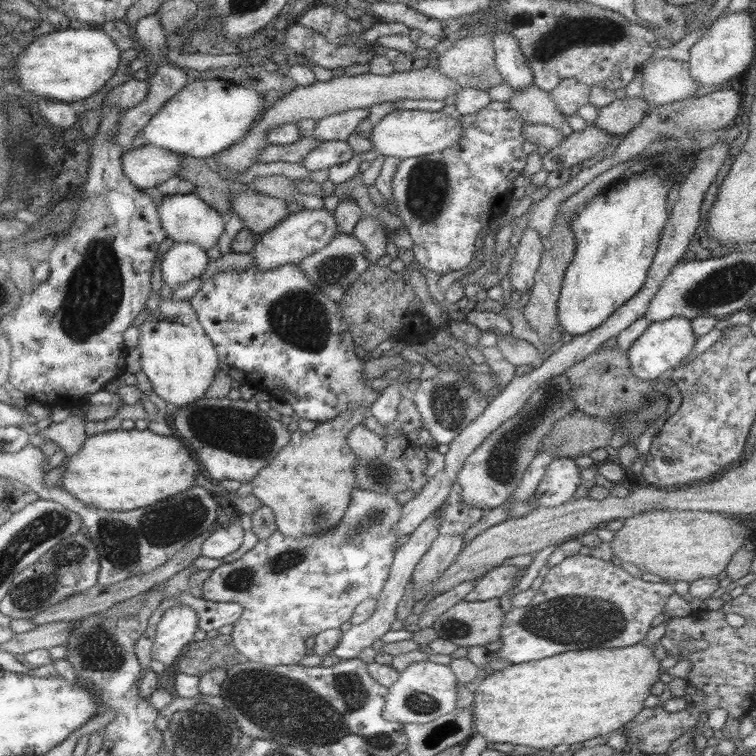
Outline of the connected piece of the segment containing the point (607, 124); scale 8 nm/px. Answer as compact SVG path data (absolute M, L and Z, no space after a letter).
M643 96L617 99L599 109L593 124L604 134L628 134L640 124L651 107L650 102L646 102Z

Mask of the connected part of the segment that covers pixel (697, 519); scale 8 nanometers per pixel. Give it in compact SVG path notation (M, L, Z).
M654 509L625 518L610 547L622 563L633 564L642 573L692 583L726 571L733 556L749 547L754 539L742 522L724 513Z

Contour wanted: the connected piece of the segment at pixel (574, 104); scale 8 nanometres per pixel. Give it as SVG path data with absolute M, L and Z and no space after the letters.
M574 78L562 80L550 93L561 112L570 117L574 116L580 107L589 103L591 88Z

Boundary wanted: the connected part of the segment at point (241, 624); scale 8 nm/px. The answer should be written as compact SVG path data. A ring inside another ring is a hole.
M352 489L349 502L338 526L327 532L294 539L280 531L259 541L252 550L230 564L220 564L204 582L202 596L213 602L234 602L244 608L240 619L234 623L232 642L248 658L267 666L295 665L306 656L306 639L315 637L320 631L339 628L350 621L356 606L368 598L377 600L387 582L390 568L395 559L396 540L393 528L402 515L404 504L398 503L395 495L374 490Z

